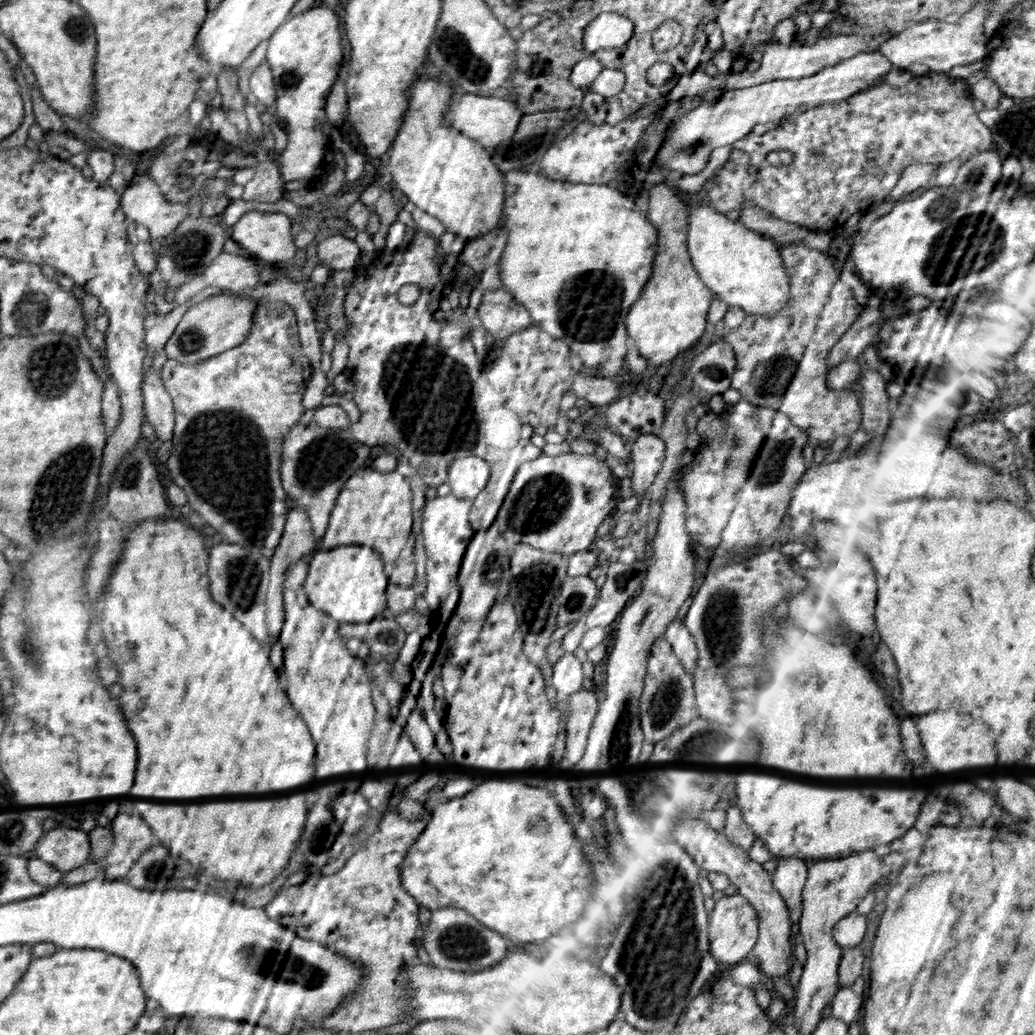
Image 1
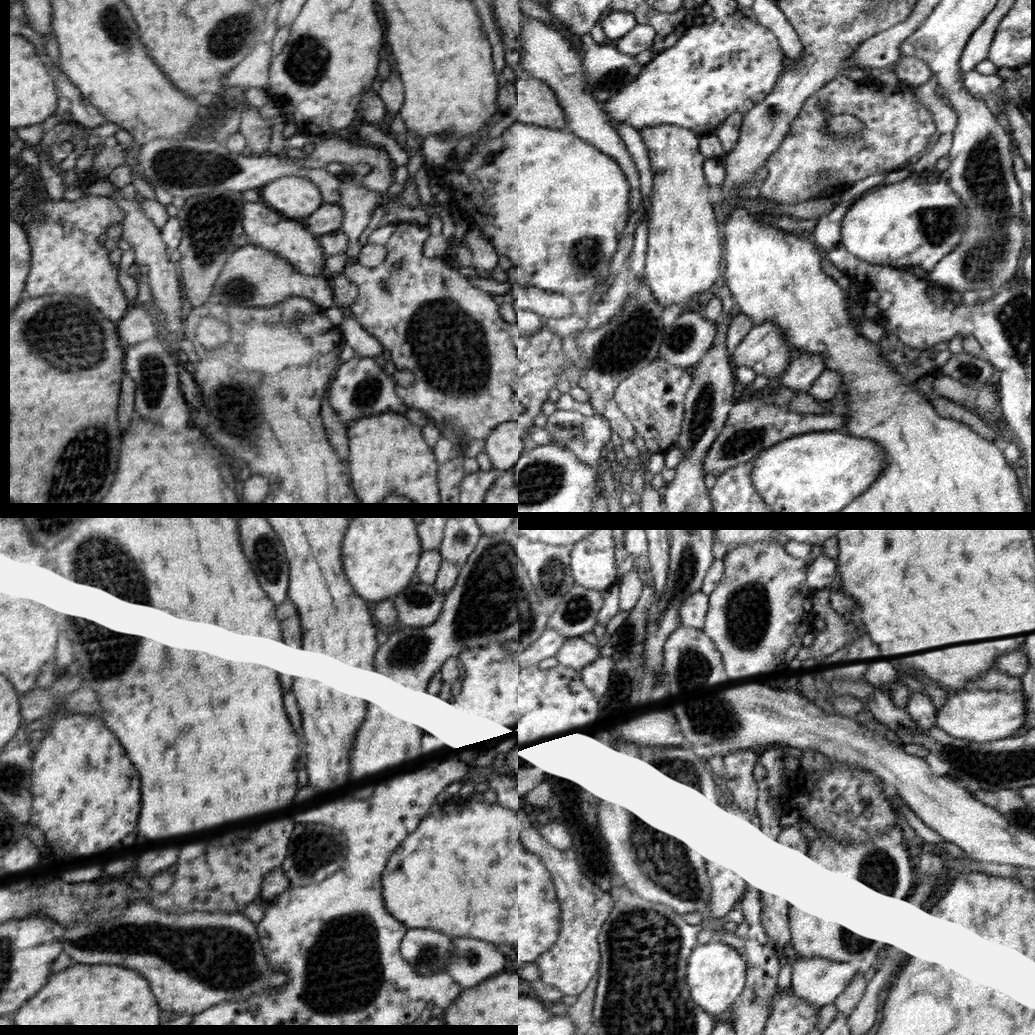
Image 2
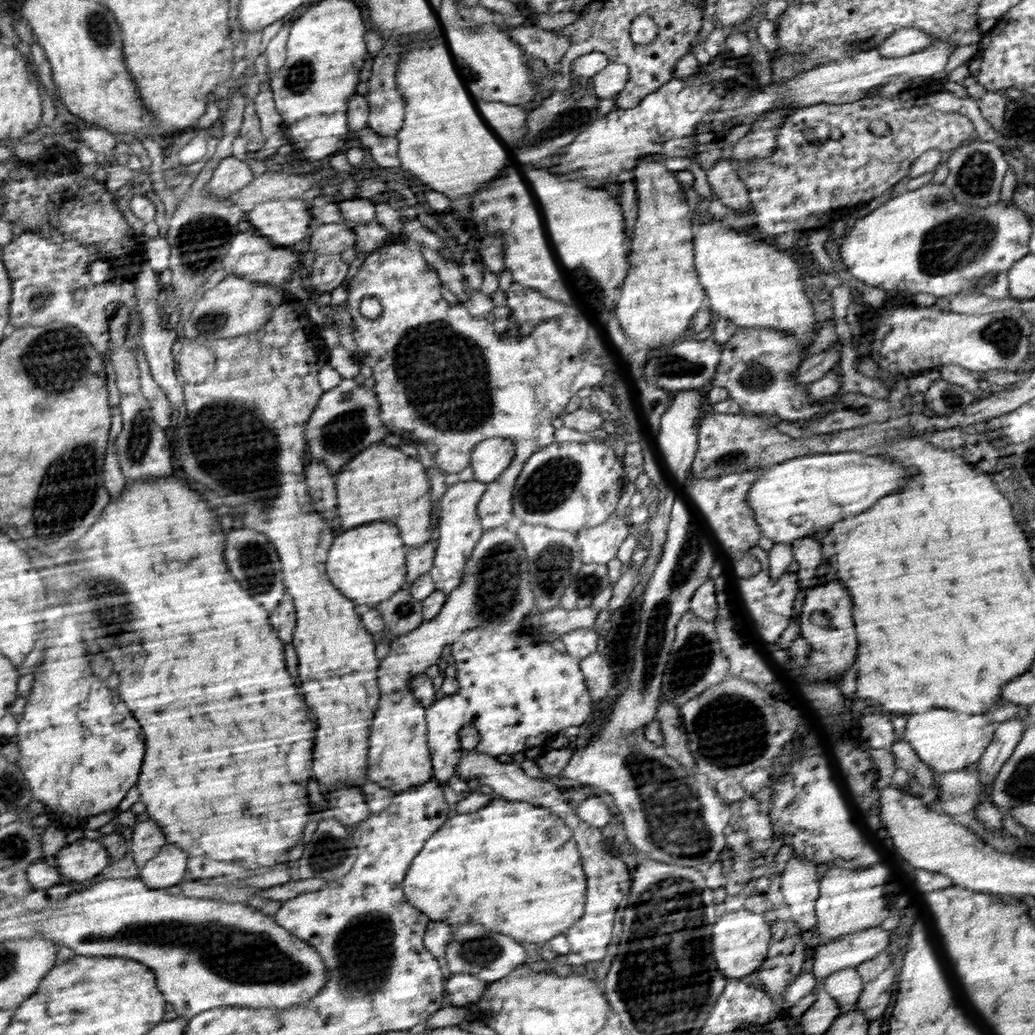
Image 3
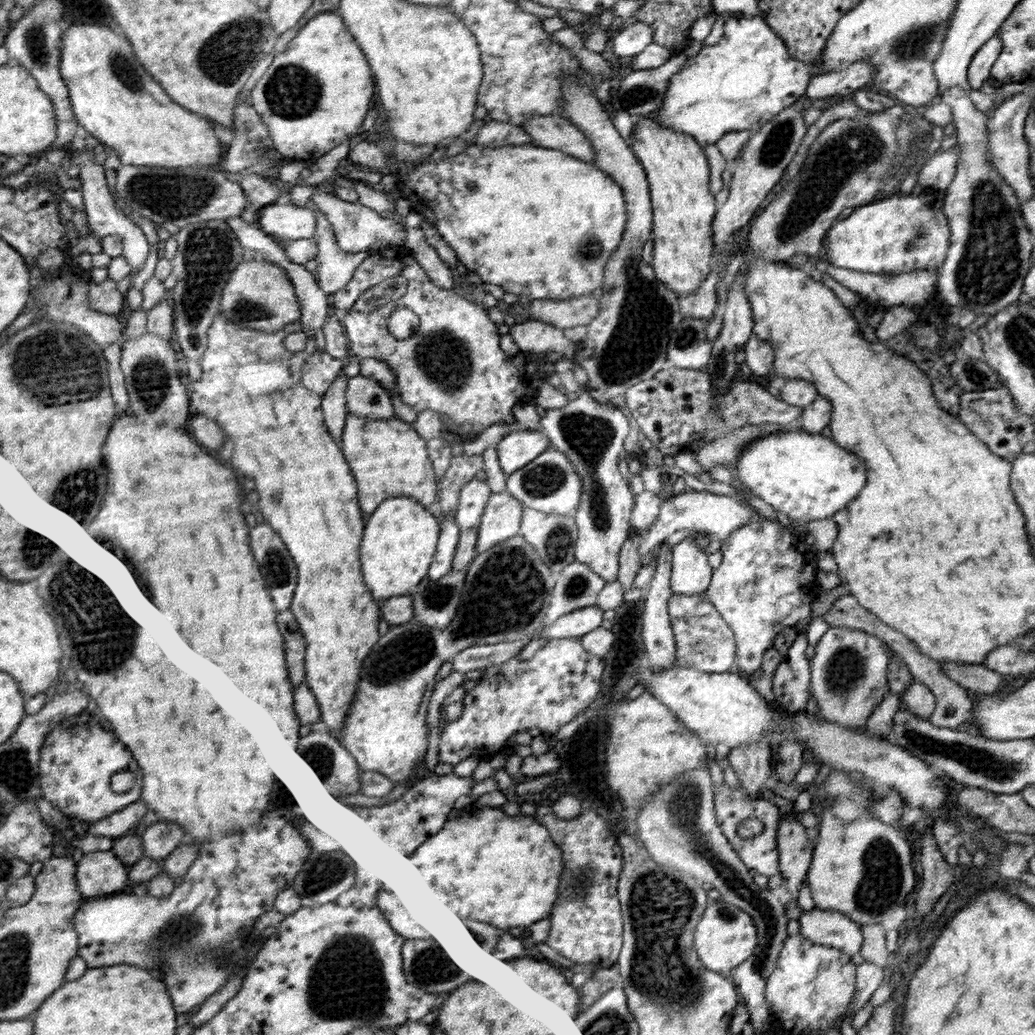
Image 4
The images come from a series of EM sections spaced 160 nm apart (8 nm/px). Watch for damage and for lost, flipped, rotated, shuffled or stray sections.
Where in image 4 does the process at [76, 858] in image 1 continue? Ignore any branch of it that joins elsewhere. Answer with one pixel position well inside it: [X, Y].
[101, 872]

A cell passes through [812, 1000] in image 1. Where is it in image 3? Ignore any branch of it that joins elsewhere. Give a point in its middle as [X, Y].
[854, 900]

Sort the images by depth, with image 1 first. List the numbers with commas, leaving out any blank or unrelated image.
1, 3, 2, 4

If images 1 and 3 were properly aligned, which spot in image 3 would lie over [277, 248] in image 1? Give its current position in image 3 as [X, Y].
[289, 234]

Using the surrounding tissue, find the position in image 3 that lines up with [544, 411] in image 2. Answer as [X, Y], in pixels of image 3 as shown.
[556, 415]

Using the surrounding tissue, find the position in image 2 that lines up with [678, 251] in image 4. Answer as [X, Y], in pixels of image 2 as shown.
[672, 240]

